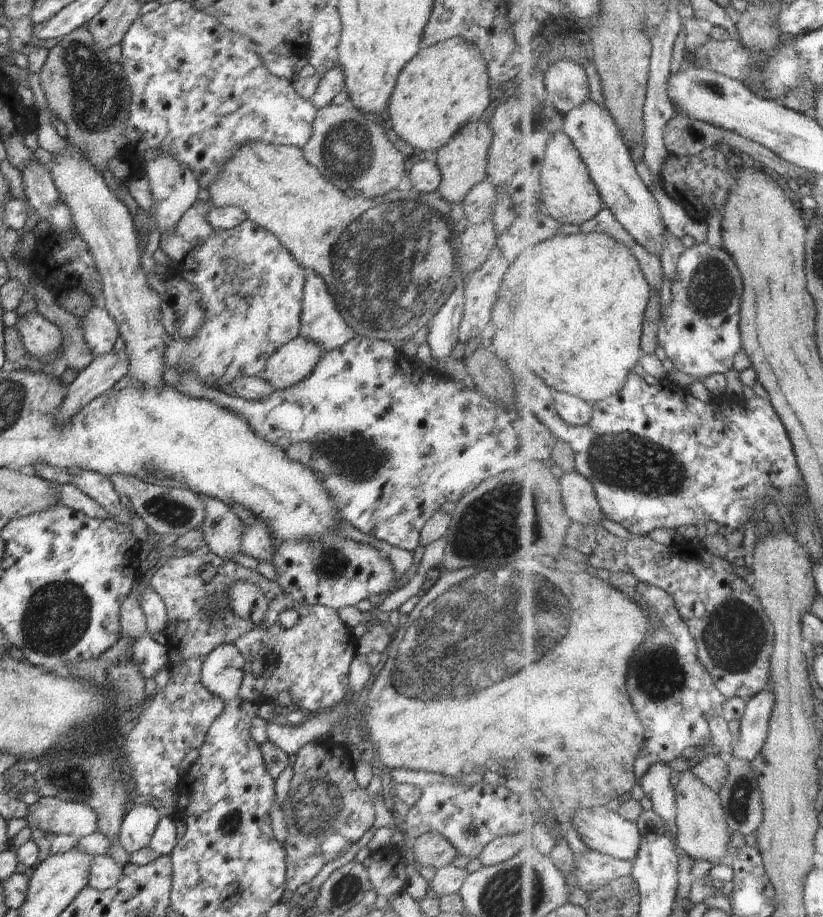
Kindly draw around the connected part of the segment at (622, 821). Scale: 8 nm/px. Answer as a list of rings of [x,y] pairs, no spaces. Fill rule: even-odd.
[[[608,807],[580,809],[573,816],[571,825],[590,849],[606,853],[617,859],[634,862],[643,846],[643,834],[640,832],[639,825],[622,816],[620,811],[612,811]]]

